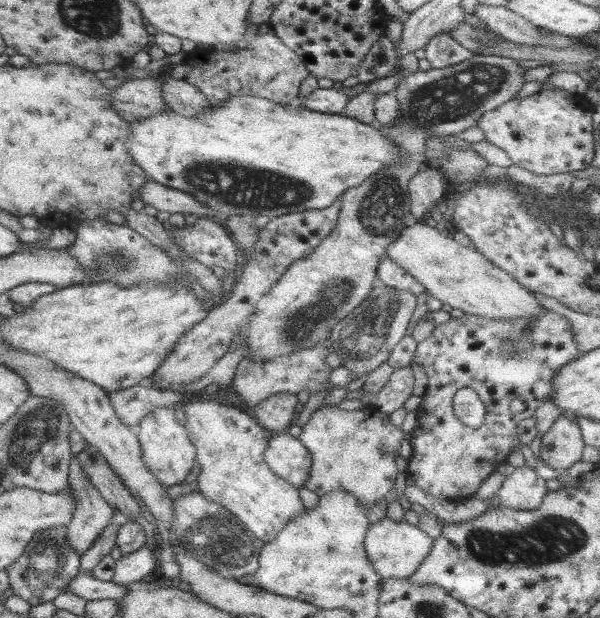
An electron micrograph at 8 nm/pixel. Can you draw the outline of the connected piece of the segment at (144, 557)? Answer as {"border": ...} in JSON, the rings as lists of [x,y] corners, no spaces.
{"border":[[[143,546],[137,551],[122,555],[121,559],[116,561],[112,581],[116,585],[127,586],[130,583],[154,576],[157,566],[155,554]]]}

